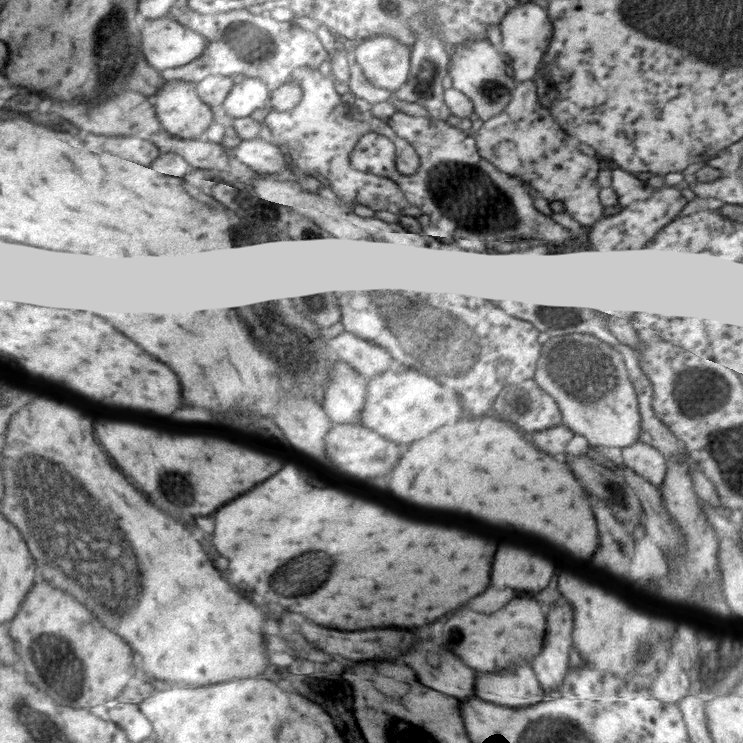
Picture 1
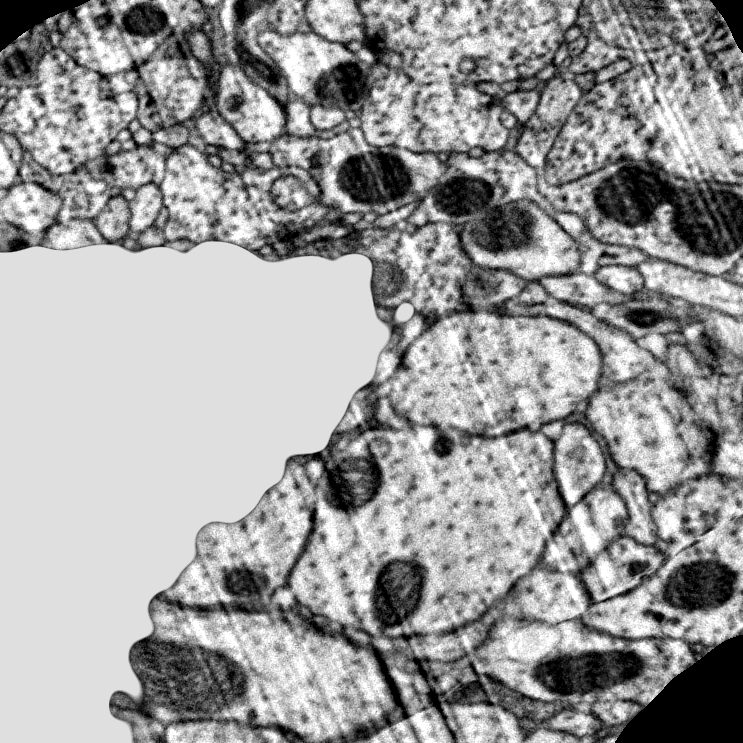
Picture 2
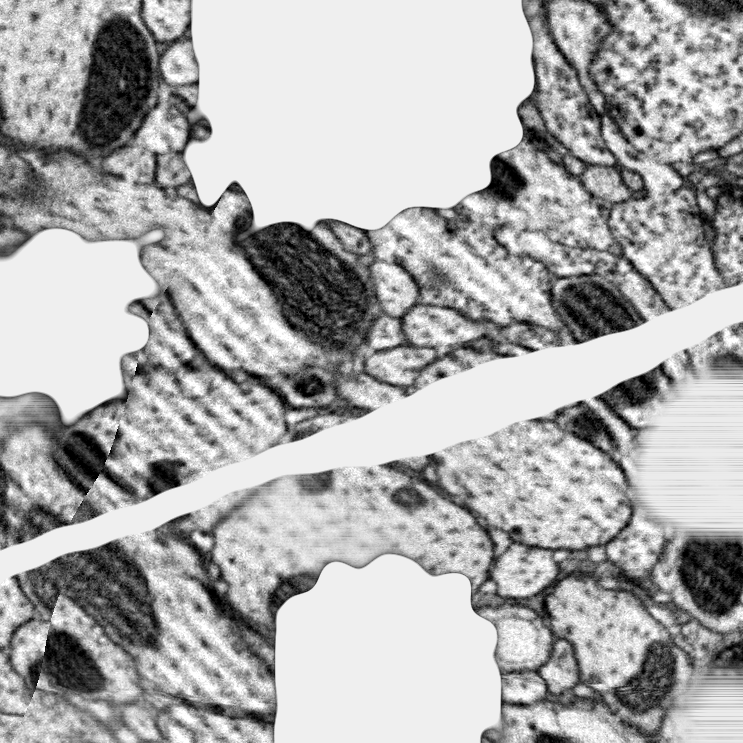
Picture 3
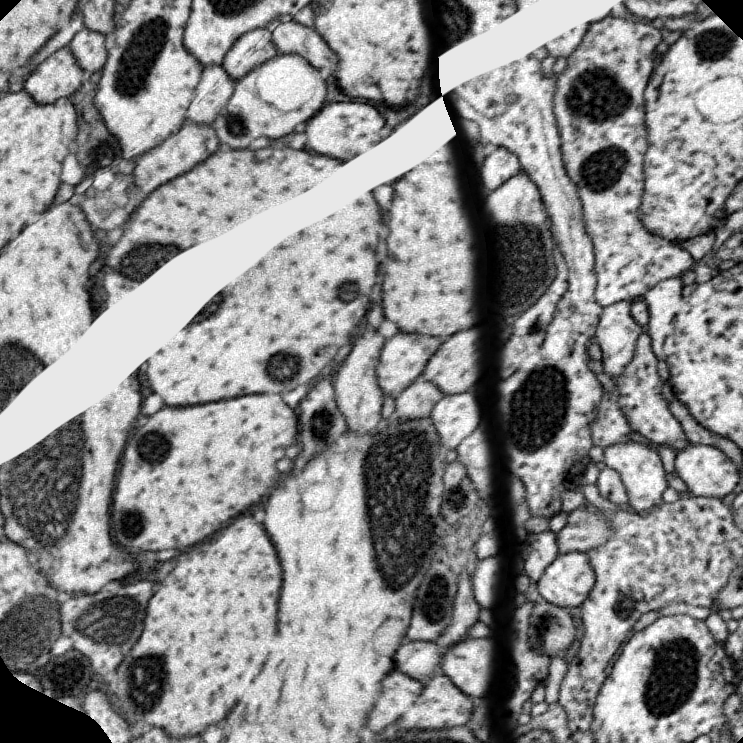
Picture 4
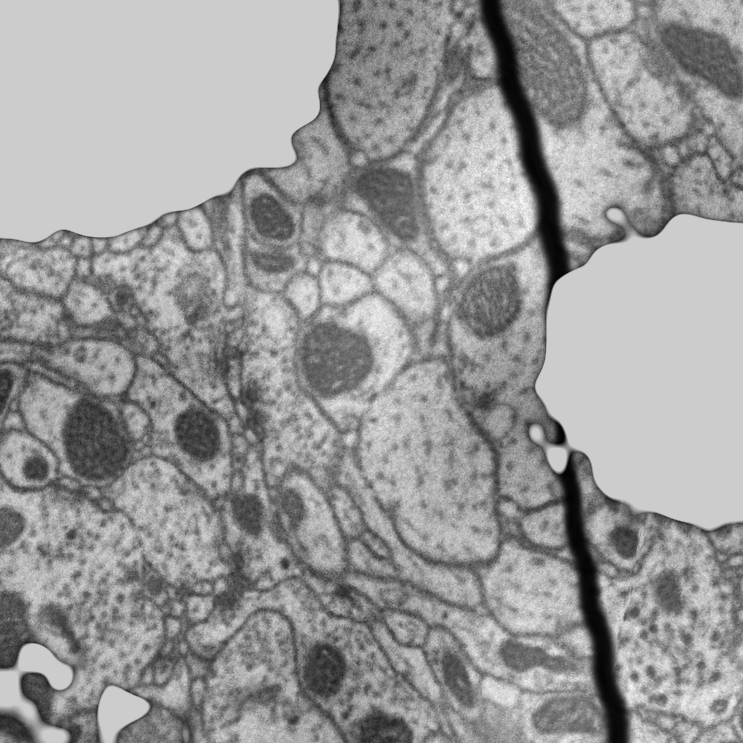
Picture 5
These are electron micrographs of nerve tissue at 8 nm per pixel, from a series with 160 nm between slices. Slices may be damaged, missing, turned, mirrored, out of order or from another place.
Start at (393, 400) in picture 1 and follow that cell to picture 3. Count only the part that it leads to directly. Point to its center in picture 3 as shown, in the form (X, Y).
(425, 327)

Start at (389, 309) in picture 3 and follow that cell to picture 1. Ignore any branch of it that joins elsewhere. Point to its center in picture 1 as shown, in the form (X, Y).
(368, 360)

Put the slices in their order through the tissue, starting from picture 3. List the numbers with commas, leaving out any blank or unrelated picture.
3, 4, 1, 2, 5

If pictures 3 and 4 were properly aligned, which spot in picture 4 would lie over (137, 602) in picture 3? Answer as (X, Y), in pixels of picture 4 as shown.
(26, 358)

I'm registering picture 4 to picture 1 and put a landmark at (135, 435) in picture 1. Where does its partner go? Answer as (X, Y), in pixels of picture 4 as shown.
(151, 512)

